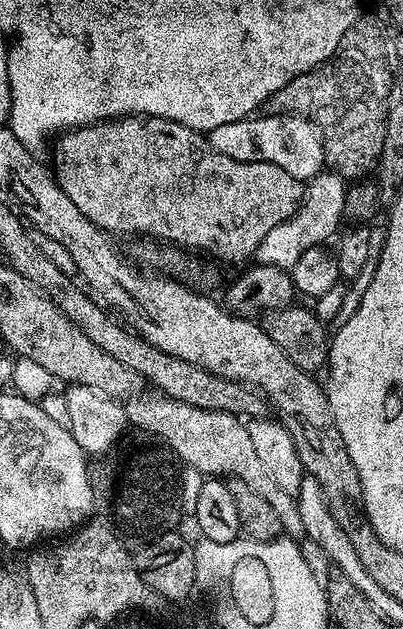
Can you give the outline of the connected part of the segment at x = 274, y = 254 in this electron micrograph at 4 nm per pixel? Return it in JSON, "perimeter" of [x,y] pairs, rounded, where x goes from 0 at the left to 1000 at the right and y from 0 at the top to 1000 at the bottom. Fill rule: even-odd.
{"perimeter":[[[804,272],[774,281],[767,305],[754,312],[739,335],[717,348],[707,348],[707,355],[687,355],[687,361],[677,361],[677,367],[667,367],[658,380],[648,380],[630,413],[645,421],[685,421],[717,431],[762,396],[809,388],[809,382],[829,372],[831,377],[844,355],[854,350],[861,297],[864,289],[844,275],[829,272]]]}

